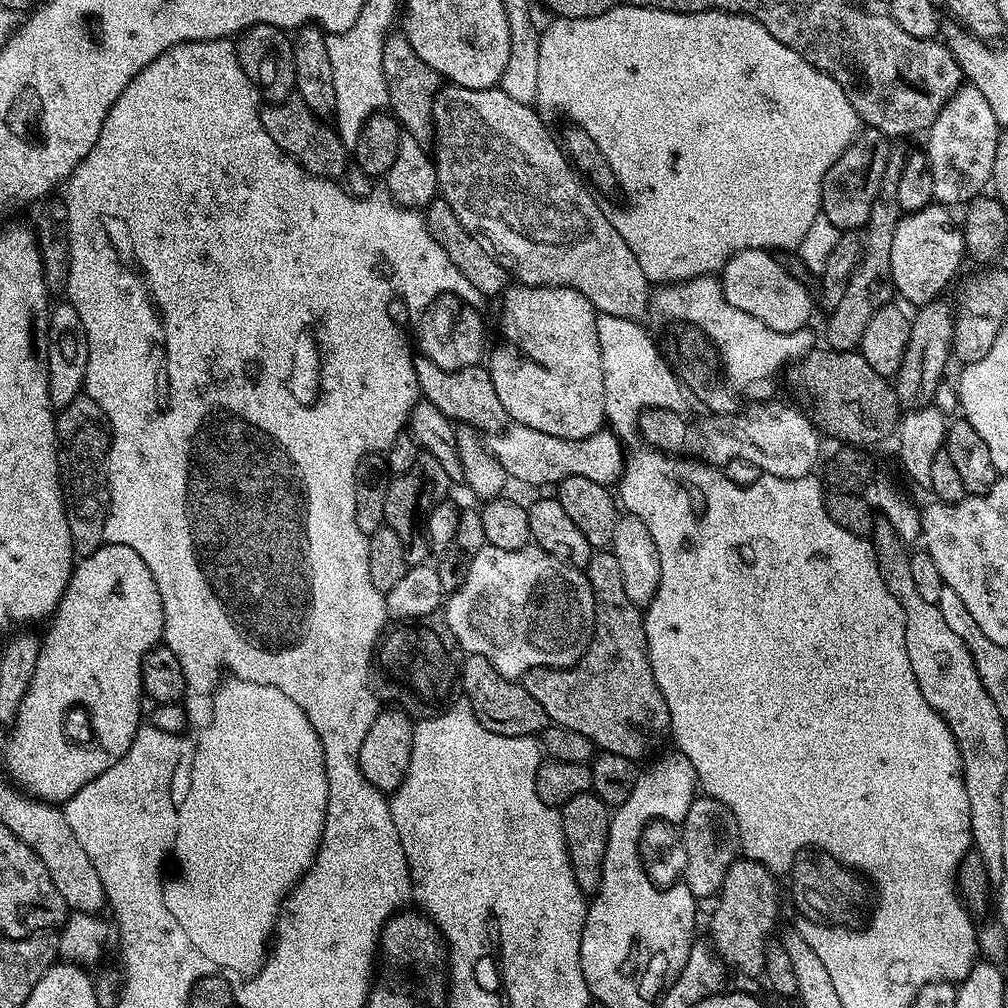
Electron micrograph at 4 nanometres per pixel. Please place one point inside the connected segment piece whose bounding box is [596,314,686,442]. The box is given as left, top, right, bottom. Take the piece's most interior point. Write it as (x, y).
(637, 378)

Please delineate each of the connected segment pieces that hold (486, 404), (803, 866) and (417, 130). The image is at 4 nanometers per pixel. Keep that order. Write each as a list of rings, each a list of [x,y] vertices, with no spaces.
[[[424,358],[419,361],[418,375],[423,399],[438,406],[438,410],[442,410],[442,414],[446,414],[449,420],[471,426],[484,434],[499,433],[509,423],[487,367],[473,366],[469,369],[460,368],[456,372],[443,372],[437,364],[431,364]]]
[[[819,850],[799,852],[790,865],[791,872],[792,900],[796,903],[797,910],[806,919],[824,924],[820,926],[855,925],[852,923],[863,914],[864,907],[865,912],[869,907],[869,885],[853,869],[838,863],[833,856],[828,856],[825,852]]]
[[[390,34],[382,46],[382,74],[386,78],[388,91],[388,108],[391,115],[407,135],[413,136],[419,144],[431,145],[434,140],[432,126],[432,102],[442,87],[442,78],[418,54],[414,54],[414,46],[403,34]]]

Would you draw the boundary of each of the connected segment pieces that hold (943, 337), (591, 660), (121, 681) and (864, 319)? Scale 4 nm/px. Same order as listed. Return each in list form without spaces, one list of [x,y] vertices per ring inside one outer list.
[[[944,298],[919,305],[910,316],[910,342],[906,342],[906,354],[902,354],[902,366],[894,377],[896,397],[904,410],[922,408],[932,404],[934,390],[945,379],[944,367],[952,356],[954,334],[954,308]]]
[[[610,550],[593,551],[586,575],[597,610],[596,628],[588,648],[580,656],[580,661],[571,664],[569,668],[532,668],[522,677],[522,683],[525,690],[540,703],[542,710],[546,710],[551,723],[578,730],[578,734],[586,734],[586,738],[590,738],[597,749],[639,761],[640,756],[658,747],[664,736],[666,740],[670,732],[666,698],[662,698],[662,690],[658,690],[658,682],[654,682],[650,666],[644,618],[638,605],[626,598],[626,586],[622,586],[622,570],[618,567],[618,558],[614,558]]]
[[[103,543],[73,567],[72,576],[68,580],[66,590],[62,594],[55,612],[50,617],[48,626],[48,633],[40,640],[40,653],[38,662],[34,666],[34,674],[30,678],[30,686],[18,706],[16,719],[10,725],[12,737],[4,744],[4,768],[8,771],[7,779],[21,792],[35,799],[60,806],[78,790],[82,790],[82,786],[86,786],[86,782],[94,782],[94,778],[106,774],[106,770],[110,770],[110,766],[114,766],[114,762],[121,760],[126,754],[126,750],[130,750],[134,738],[142,727],[142,721],[140,721],[142,658],[161,643],[164,635],[162,598],[158,594],[158,586],[146,566],[146,562],[142,562],[142,558],[138,558],[138,554],[134,554],[134,550],[130,550],[130,546]]]
[[[893,145],[889,149],[886,170],[883,171],[882,183],[874,203],[870,208],[870,218],[867,219],[862,232],[860,259],[856,261],[850,278],[846,282],[846,294],[842,294],[838,306],[834,306],[828,315],[829,349],[837,352],[850,352],[859,345],[862,330],[870,323],[870,318],[878,314],[882,306],[893,299],[892,275],[890,274],[891,243],[894,242],[897,224],[903,215],[903,208],[898,202],[898,185],[902,176],[902,166],[907,160],[907,147]]]

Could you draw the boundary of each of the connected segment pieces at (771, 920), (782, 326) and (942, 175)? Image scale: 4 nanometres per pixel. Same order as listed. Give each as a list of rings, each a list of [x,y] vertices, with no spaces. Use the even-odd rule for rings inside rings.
[[[738,858],[730,870],[726,870],[724,886],[718,893],[716,909],[712,912],[710,944],[724,964],[737,973],[757,978],[764,975],[764,951],[773,935],[772,927],[780,916],[776,880],[777,877],[766,866],[747,858]]]
[[[747,248],[734,253],[724,263],[718,276],[726,302],[758,318],[758,322],[770,326],[770,330],[793,332],[799,328],[809,327],[812,296],[808,293],[807,286],[798,277],[791,276],[772,256],[775,255],[763,248]]]
[[[965,83],[942,106],[938,118],[926,133],[928,169],[934,178],[934,197],[941,205],[967,205],[989,187],[994,170],[994,150],[1001,131],[994,110],[990,110],[990,102],[982,98],[982,90],[973,84]]]

